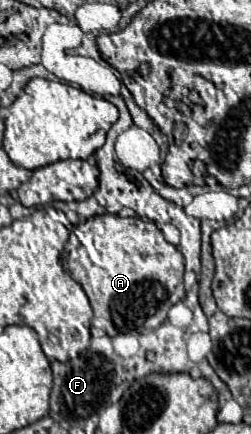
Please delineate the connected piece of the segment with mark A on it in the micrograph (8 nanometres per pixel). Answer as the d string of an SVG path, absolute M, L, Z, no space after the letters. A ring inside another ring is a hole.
M104 214L74 226L65 244L62 261L90 300L94 310L92 326L104 330L108 336L120 332L144 334L162 324L170 306L184 298L182 252L164 240L164 234L154 222L144 222L138 216L120 218Z

